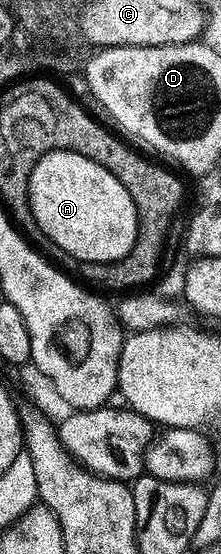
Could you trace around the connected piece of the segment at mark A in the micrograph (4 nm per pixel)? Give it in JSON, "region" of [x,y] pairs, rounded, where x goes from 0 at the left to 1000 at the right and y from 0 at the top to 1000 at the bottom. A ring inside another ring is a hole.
{"region":[[[271,269],[190,280],[149,305],[140,325],[122,329],[113,350],[140,357],[140,388],[163,406],[330,466],[480,478],[557,466],[602,448],[629,410],[629,386],[602,356],[516,309],[412,287],[389,276]]]}

